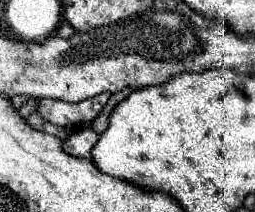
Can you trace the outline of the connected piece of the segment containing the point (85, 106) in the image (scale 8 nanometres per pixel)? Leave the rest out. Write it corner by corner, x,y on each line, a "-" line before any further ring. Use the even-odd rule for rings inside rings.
105,92
83,100
79,104
69,104
63,100
39,100
39,108
37,112
51,124
59,124
59,126
71,126
71,124
79,124
79,122
87,122
87,120
95,120
97,114
103,110
105,102
109,100
111,94

